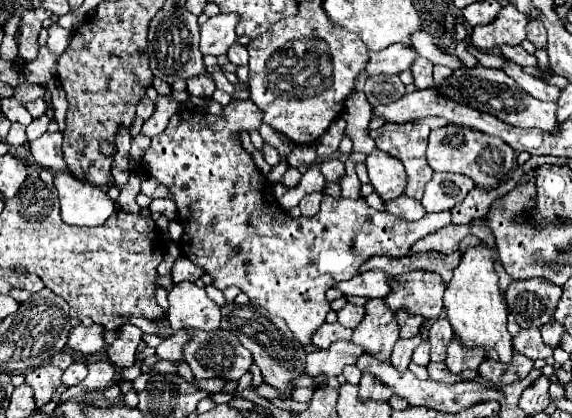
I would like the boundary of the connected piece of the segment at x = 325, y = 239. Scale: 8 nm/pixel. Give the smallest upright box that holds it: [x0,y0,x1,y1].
[142,99,452,345]

